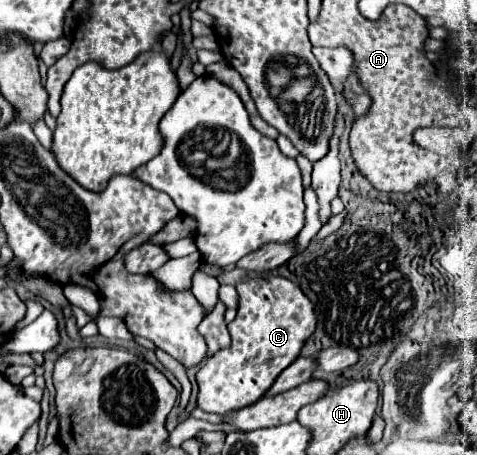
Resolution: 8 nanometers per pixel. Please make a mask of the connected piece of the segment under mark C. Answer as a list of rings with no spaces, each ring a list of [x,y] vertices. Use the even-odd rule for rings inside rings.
[[[268,277],[268,279],[242,279],[236,285],[240,303],[238,303],[238,315],[232,323],[228,323],[228,331],[232,337],[230,347],[216,351],[212,357],[208,357],[198,373],[198,407],[208,413],[228,413],[232,409],[242,409],[252,403],[256,403],[276,381],[276,377],[300,355],[300,349],[304,341],[314,333],[316,317],[314,317],[314,307],[308,301],[308,297],[294,285],[292,281],[284,277]]]

